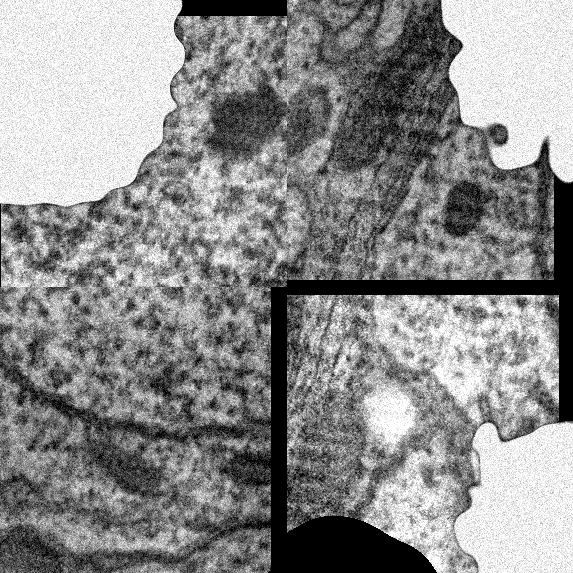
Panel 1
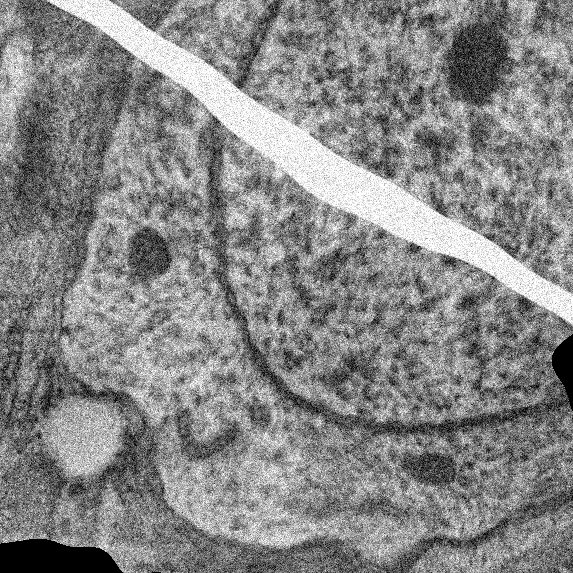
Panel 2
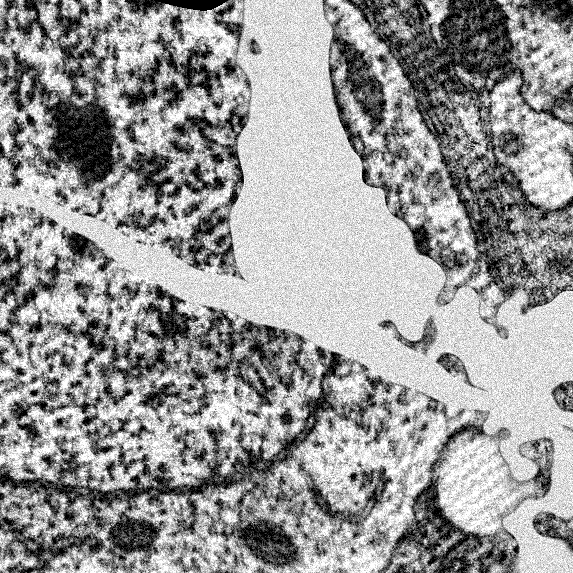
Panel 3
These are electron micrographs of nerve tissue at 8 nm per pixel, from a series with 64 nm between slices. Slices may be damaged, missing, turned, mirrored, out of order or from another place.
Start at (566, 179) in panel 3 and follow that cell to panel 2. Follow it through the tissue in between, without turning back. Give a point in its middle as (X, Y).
(15, 71)

